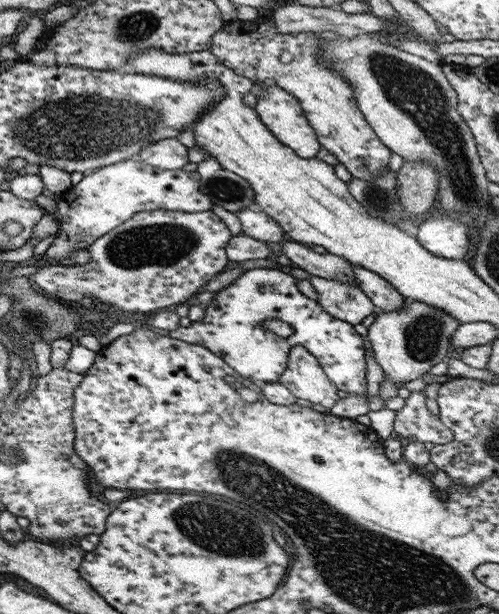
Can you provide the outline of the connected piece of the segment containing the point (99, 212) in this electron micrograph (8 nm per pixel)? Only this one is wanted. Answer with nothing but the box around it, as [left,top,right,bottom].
[44,157,212,261]

